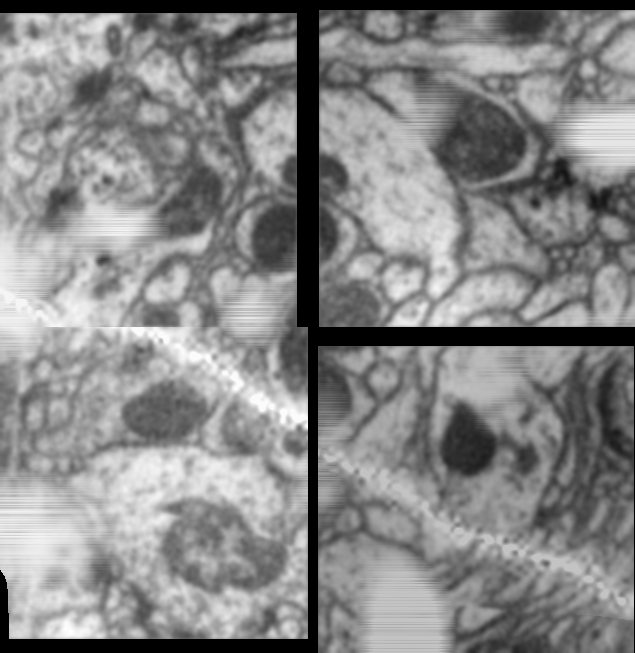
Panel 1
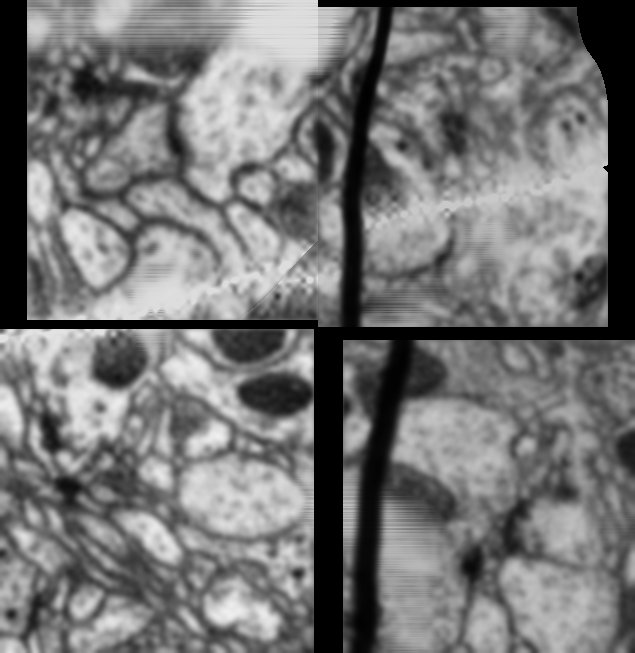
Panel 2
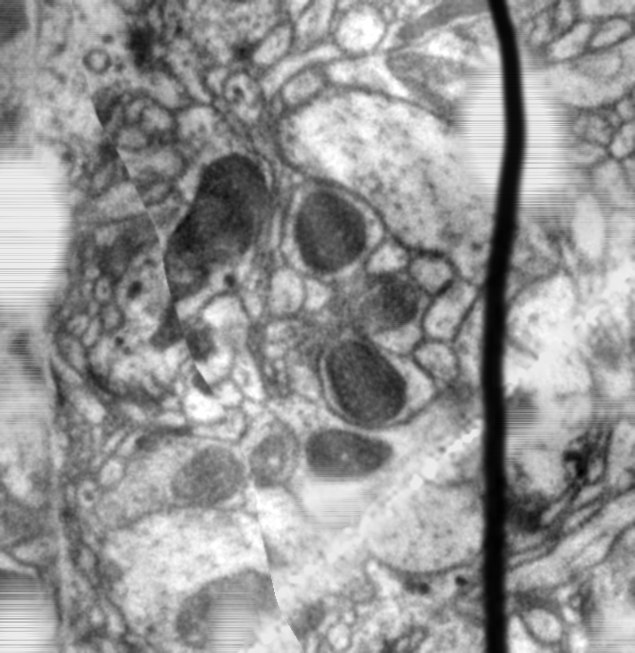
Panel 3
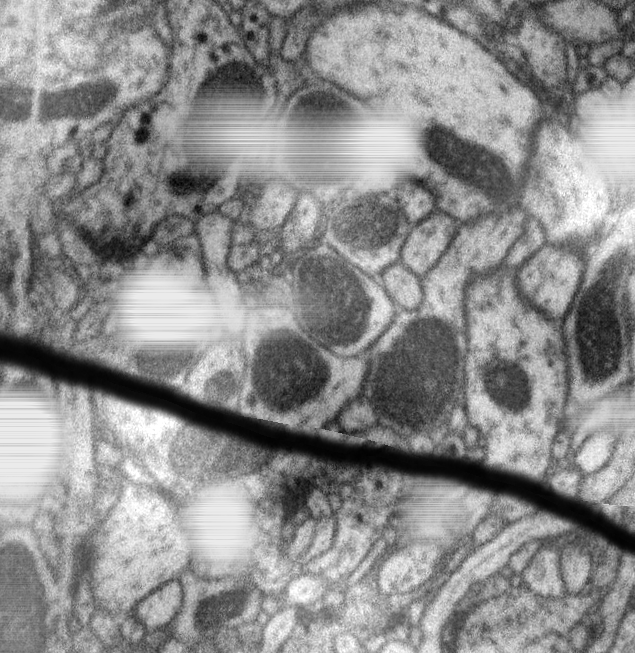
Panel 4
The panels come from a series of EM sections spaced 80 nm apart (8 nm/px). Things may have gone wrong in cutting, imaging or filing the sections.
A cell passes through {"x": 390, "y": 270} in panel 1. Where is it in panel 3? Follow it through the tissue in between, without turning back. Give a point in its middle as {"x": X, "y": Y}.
{"x": 433, "y": 272}

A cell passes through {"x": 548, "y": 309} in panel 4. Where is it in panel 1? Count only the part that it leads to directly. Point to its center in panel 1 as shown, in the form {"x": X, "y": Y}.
{"x": 550, "y": 354}

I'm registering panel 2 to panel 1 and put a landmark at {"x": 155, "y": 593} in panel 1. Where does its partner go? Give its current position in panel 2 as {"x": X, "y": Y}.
{"x": 452, "y": 543}

